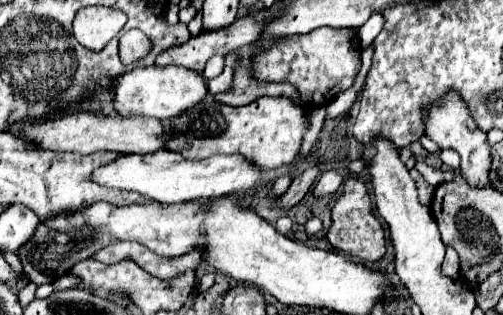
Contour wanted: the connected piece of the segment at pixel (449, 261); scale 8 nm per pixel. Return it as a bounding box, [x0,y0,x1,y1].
[442,245,460,279]

